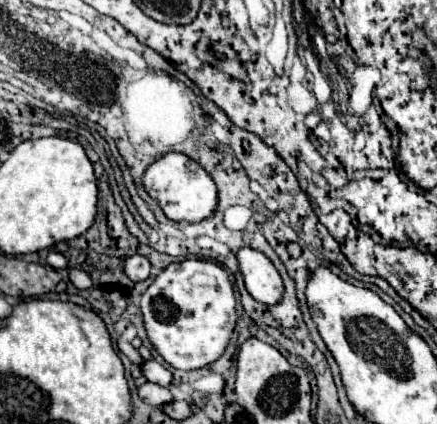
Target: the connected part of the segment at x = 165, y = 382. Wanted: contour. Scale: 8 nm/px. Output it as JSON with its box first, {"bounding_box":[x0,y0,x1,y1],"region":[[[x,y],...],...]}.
{"bounding_box":[141,360,171,386],"region":[[[145,360],[141,364],[141,370],[143,370],[143,374],[149,382],[155,382],[159,386],[169,386],[171,384],[171,372],[163,364],[159,364],[157,360]]]}

